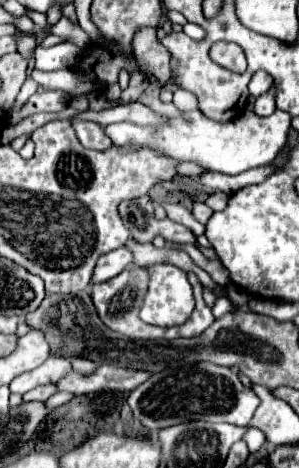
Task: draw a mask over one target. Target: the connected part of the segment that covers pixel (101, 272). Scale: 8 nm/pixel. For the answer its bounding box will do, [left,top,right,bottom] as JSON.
[92,246,134,282]

